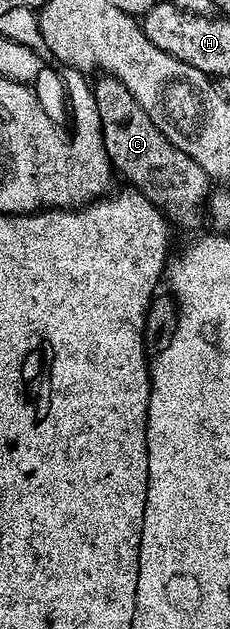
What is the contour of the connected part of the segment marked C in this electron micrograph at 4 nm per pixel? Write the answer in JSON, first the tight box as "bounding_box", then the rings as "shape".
{"bounding_box":[93,75,212,227],"shape":[[[102,75],[99,83],[93,84],[96,109],[100,113],[102,136],[106,152],[112,160],[112,167],[127,179],[133,190],[148,197],[157,207],[161,207],[166,217],[175,224],[183,223],[186,227],[194,227],[204,215],[204,201],[212,194],[212,180],[188,153],[180,153],[160,129],[144,113],[132,93],[119,79],[110,75]]]}

